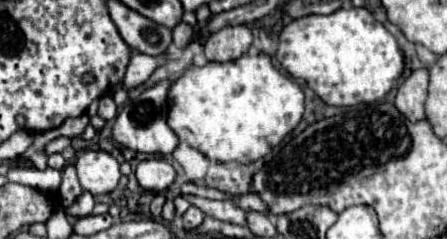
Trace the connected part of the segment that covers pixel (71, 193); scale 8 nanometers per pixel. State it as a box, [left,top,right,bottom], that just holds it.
[58,164,82,208]

